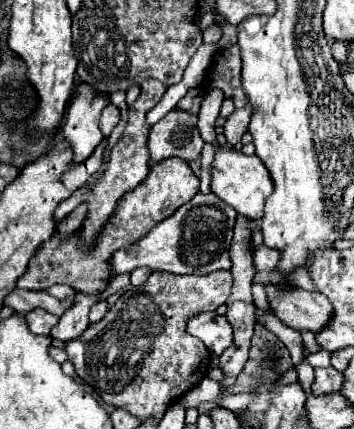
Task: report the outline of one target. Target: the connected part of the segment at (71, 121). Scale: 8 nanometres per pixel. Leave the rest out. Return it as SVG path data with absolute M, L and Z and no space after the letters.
M80 84L74 98L70 100L62 124L62 136L74 150L74 164L84 162L102 142L104 134L98 128L98 118L108 104L108 94L100 94L86 84Z

